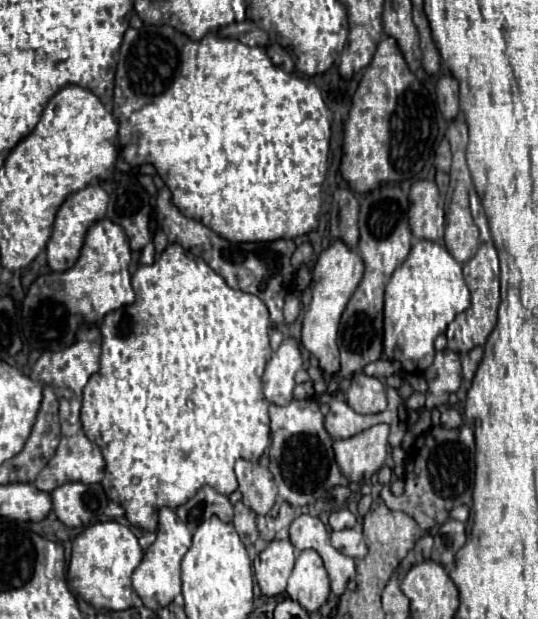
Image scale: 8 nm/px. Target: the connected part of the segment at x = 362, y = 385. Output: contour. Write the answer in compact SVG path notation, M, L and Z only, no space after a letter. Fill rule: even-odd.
M358 371L346 391L346 401L356 413L380 413L386 409L386 389L376 377Z

